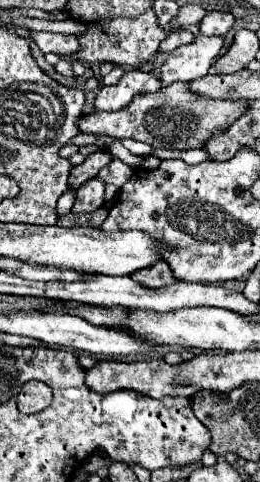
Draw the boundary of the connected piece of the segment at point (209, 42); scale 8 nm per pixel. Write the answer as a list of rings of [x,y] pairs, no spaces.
[[[197,25],[189,27],[189,31],[195,35],[195,41],[169,53],[167,61],[161,67],[161,85],[169,85],[175,81],[191,81],[195,77],[207,75],[209,67],[217,59],[223,47],[223,37],[207,37],[197,31]]]

